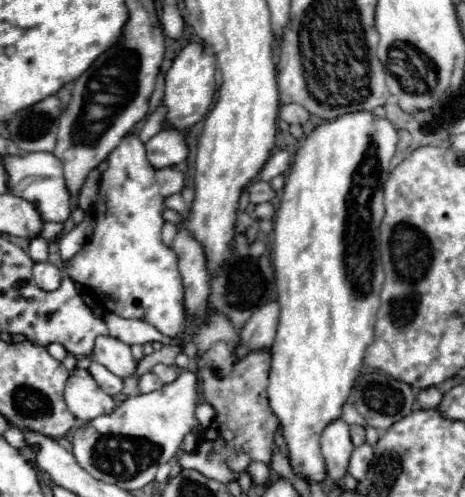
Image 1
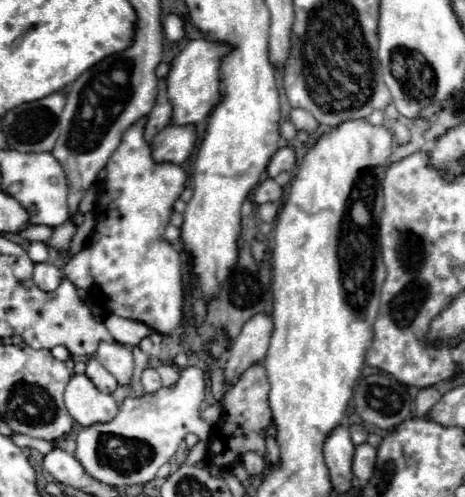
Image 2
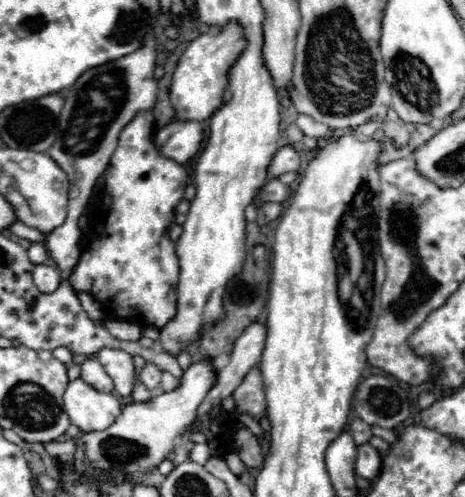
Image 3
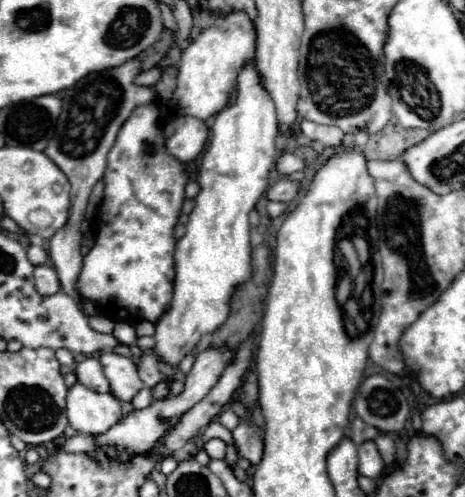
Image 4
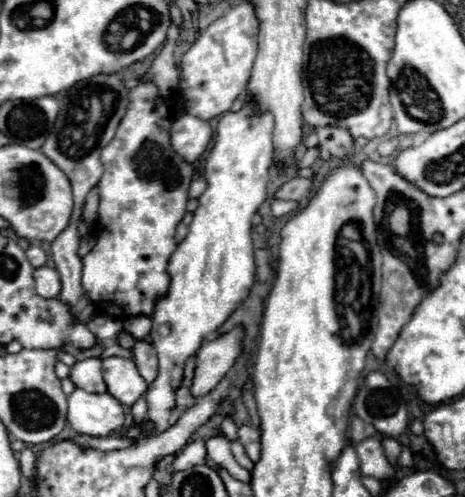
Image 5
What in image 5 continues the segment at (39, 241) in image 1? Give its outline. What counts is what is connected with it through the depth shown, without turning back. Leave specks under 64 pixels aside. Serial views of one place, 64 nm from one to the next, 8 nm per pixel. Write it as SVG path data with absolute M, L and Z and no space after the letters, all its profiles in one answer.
M32 244L32 246L26 250L26 256L28 256L28 260L30 260L30 264L32 264L34 268L40 268L40 266L46 264L46 254L44 254L44 250L42 250L40 246L36 246L36 244Z

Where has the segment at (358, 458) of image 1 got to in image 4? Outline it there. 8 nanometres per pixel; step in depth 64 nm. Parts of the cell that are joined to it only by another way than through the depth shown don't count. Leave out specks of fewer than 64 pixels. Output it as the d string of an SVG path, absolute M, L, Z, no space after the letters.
M372 440L364 442L358 446L358 470L362 476L368 476L368 478L380 478L384 476L384 460L376 448L376 444Z

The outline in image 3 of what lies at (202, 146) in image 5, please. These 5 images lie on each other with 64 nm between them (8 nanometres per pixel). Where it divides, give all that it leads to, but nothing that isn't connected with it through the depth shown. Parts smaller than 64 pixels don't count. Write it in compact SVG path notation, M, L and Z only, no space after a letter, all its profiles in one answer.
M172 120L156 132L156 146L162 156L168 156L180 164L188 162L200 148L204 128L196 120Z

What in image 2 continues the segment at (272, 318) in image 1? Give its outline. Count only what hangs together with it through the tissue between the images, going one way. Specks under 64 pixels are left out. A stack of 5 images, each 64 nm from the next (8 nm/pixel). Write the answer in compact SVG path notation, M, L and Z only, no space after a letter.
M260 314L244 324L240 336L230 346L230 358L224 366L224 392L240 378L244 370L264 360L268 350L268 340L272 336L270 314Z

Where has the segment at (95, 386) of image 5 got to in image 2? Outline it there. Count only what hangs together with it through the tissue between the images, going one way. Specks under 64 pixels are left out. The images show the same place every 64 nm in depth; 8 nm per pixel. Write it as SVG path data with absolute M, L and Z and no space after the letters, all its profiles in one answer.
M90 358L90 360L86 362L86 372L84 372L84 374L92 380L92 384L94 384L100 392L112 394L112 392L118 388L116 378L114 378L98 360L94 360L94 358Z

